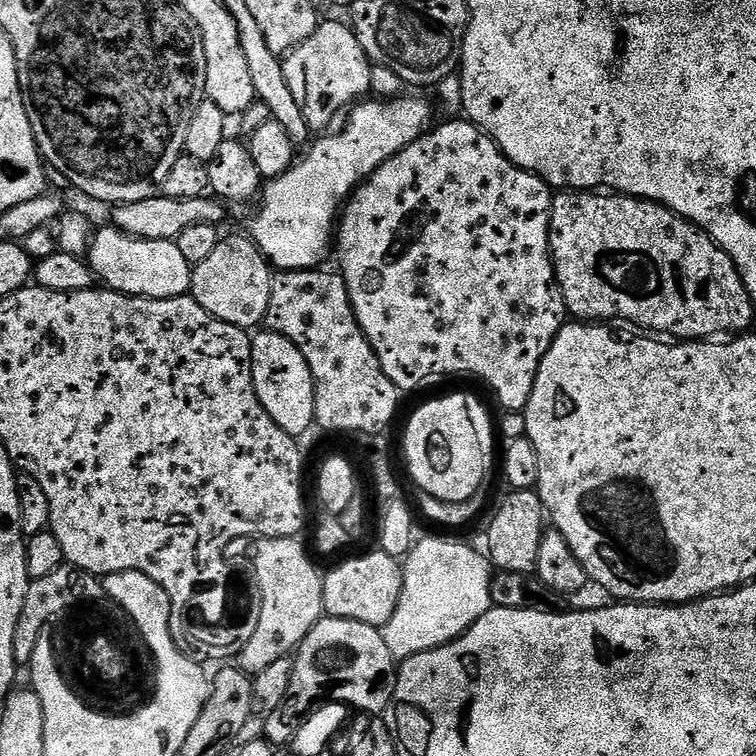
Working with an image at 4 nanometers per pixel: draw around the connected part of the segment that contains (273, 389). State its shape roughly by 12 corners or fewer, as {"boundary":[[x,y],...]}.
{"boundary":[[252,336],[258,402],[286,434],[316,423],[310,366],[290,338]]}

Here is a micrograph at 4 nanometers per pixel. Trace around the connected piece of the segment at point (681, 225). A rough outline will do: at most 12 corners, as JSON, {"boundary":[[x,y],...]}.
{"boundary":[[560,190],[552,269],[580,322],[744,334],[754,298],[662,204]]}

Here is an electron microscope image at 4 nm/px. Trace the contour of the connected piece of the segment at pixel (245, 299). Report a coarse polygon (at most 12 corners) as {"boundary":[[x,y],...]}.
{"boundary":[[225,235],[194,265],[206,314],[265,323],[273,275],[247,235]]}

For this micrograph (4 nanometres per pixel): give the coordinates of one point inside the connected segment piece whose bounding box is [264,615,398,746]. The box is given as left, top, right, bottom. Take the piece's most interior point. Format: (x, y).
(341, 661)

